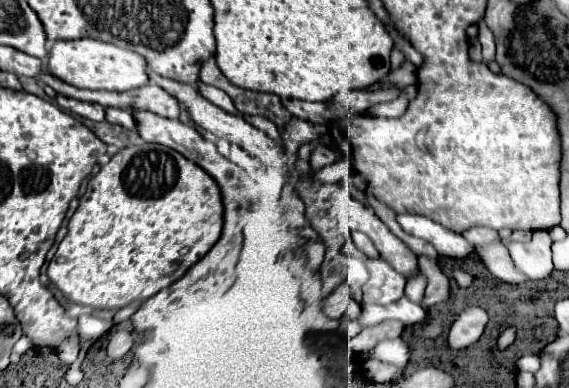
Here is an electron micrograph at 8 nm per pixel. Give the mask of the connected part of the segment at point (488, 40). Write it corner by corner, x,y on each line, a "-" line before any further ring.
484,20
478,24
478,28
480,28
480,42
482,42
482,58
484,62
492,62
494,60
494,36
484,24

